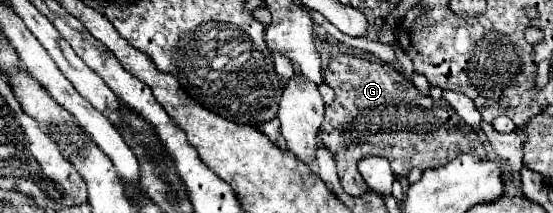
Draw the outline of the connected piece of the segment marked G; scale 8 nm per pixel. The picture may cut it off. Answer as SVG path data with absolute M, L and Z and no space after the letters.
M335 55L329 61L329 67L325 69L323 81L335 91L335 101L325 107L325 121L321 123L319 137L333 153L337 161L339 181L349 195L361 195L365 191L365 181L357 173L357 161L369 155L381 155L389 159L395 177L407 177L411 169L437 169L463 153L477 153L479 157L485 157L485 147L479 141L477 133L459 121L459 115L445 99L435 101L429 95L421 95L415 85L405 79L397 67L389 63L379 65L369 63L365 59L357 59L353 55Z

